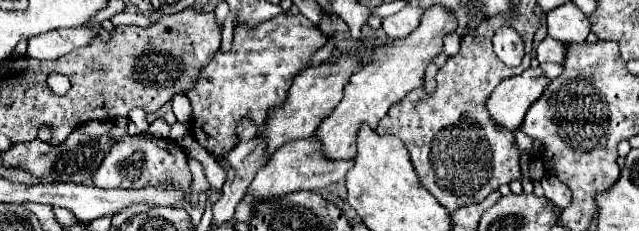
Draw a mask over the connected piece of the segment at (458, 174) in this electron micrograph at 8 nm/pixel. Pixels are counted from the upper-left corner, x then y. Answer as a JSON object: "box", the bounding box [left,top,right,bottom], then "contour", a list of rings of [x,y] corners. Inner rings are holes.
{"box":[378,17,530,211],"contour":[[[488,17],[472,33],[462,37],[460,53],[448,57],[438,69],[436,91],[428,93],[422,85],[410,91],[378,125],[378,133],[390,133],[404,141],[414,171],[424,189],[428,189],[446,211],[480,203],[500,185],[520,179],[520,157],[514,145],[514,135],[500,129],[484,109],[484,101],[492,89],[508,77],[514,77],[530,67],[530,57],[522,59],[522,65],[508,67],[492,51],[492,35],[502,27],[506,19]]]}

